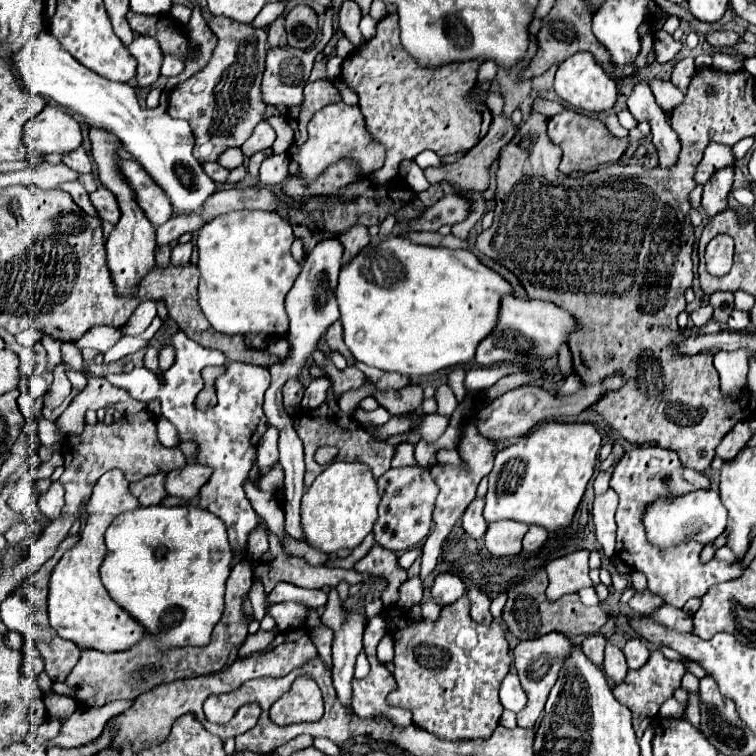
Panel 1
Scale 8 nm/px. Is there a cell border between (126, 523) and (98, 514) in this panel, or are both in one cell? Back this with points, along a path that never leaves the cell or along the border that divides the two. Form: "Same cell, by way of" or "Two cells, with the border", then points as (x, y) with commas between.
Two cells, with the border (140, 505), (136, 510), (117, 516), (107, 528), (104, 535), (106, 554), (105, 559), (101, 562), (99, 572)

